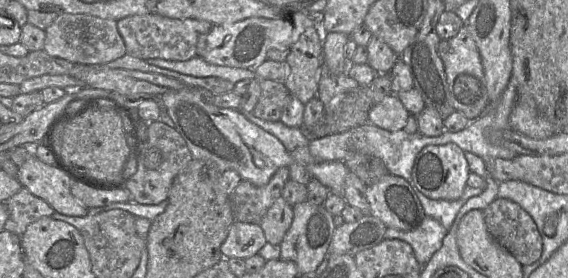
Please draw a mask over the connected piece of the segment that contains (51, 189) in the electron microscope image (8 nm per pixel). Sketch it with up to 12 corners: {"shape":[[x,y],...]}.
{"shape":[[34,155],[18,180],[56,212],[85,216],[73,180]]}

